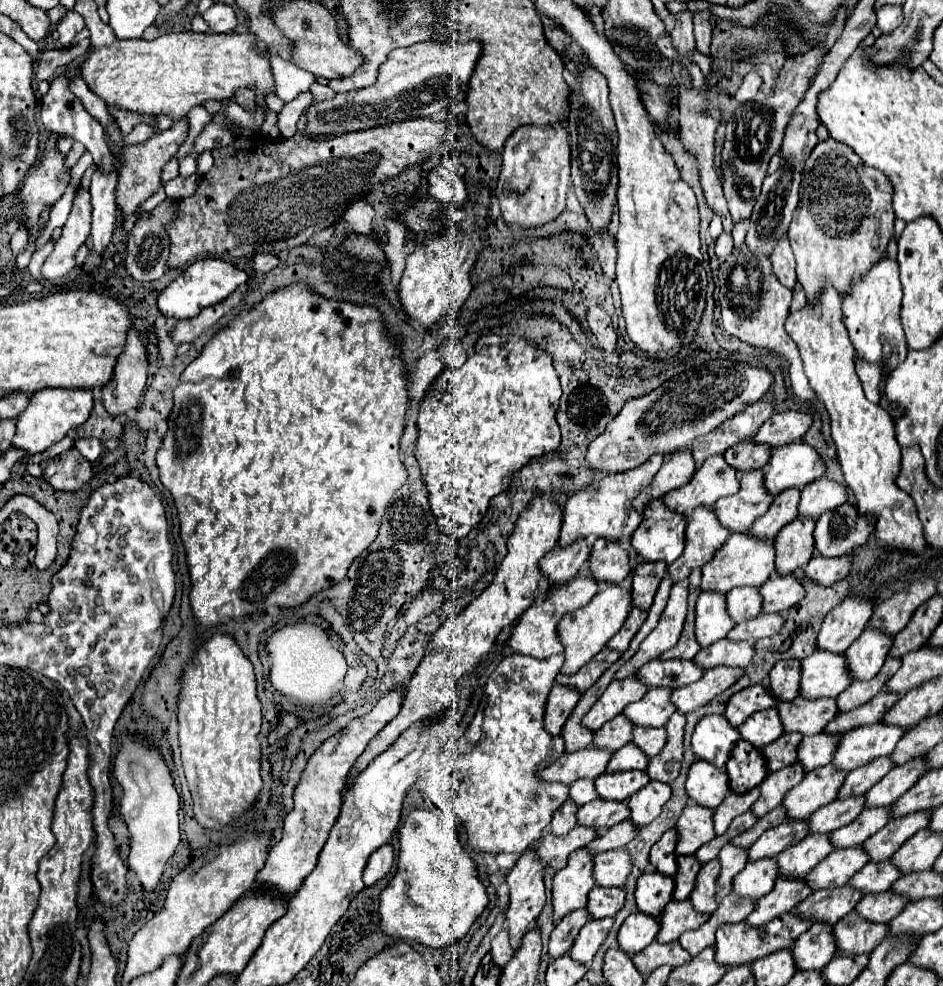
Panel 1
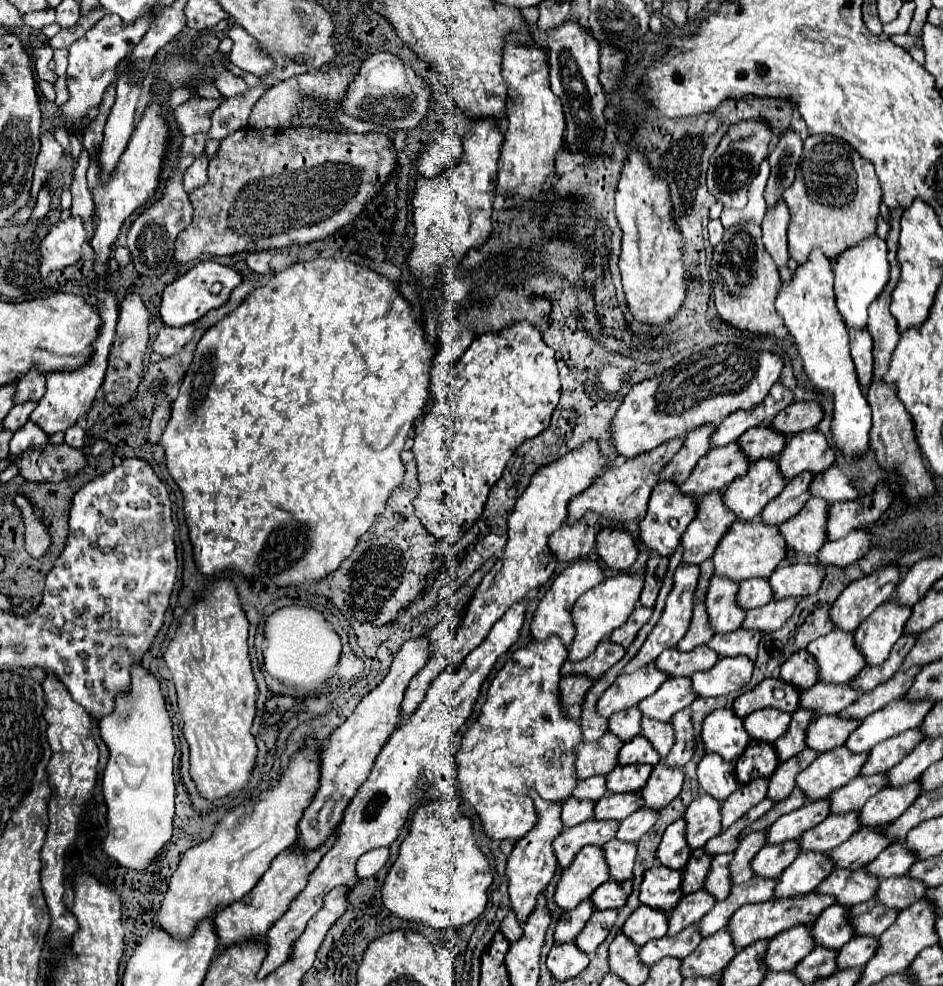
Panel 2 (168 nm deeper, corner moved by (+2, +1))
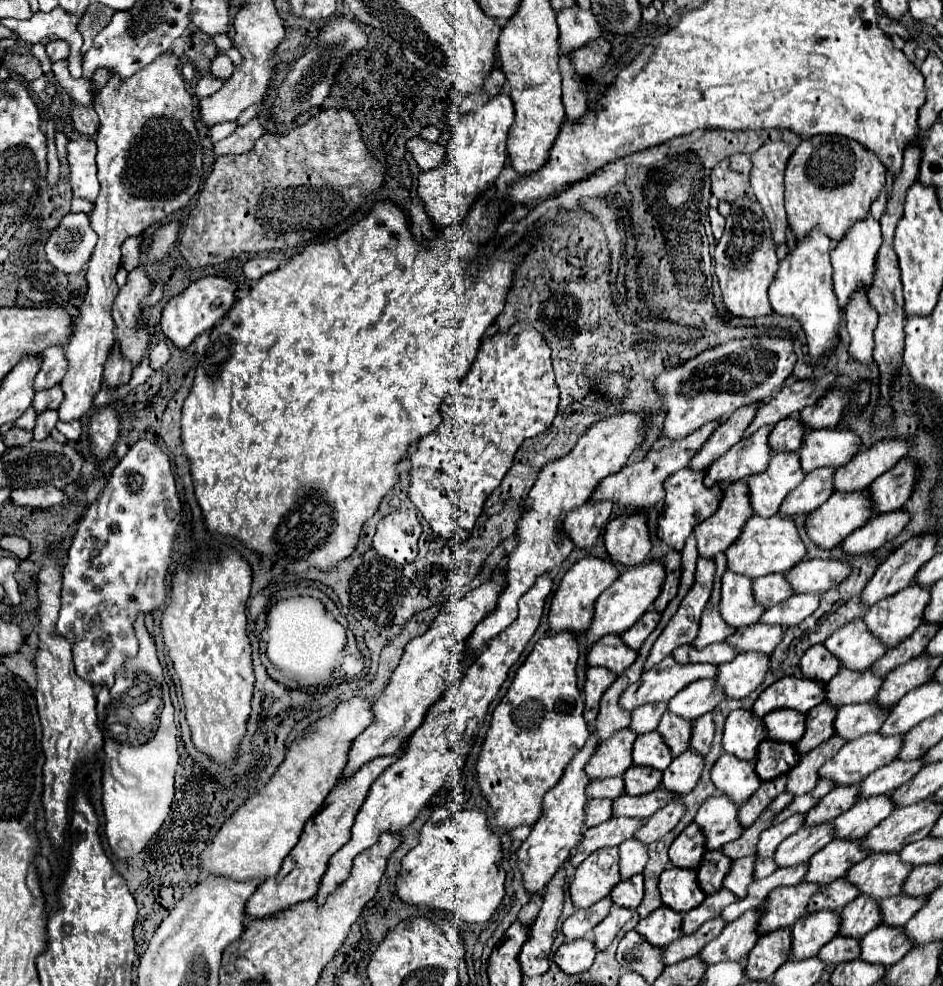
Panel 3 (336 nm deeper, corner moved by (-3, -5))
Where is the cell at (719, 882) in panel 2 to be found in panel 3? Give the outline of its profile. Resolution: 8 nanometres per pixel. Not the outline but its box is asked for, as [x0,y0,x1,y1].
[723,856,755,900]

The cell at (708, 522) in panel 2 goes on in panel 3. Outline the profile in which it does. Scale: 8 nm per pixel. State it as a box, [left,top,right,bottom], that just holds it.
[693,482,753,558]

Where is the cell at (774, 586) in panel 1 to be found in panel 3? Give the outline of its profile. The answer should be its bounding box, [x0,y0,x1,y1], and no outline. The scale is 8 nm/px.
[787,558,849,594]

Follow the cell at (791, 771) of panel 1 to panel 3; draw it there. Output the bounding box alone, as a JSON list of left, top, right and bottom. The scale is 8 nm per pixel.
[785,736,845,796]

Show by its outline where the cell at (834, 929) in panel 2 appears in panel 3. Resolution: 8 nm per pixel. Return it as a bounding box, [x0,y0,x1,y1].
[839,894,881,938]

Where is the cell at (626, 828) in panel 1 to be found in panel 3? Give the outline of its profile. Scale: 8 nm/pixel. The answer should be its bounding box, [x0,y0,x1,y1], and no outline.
[633,800,683,844]

